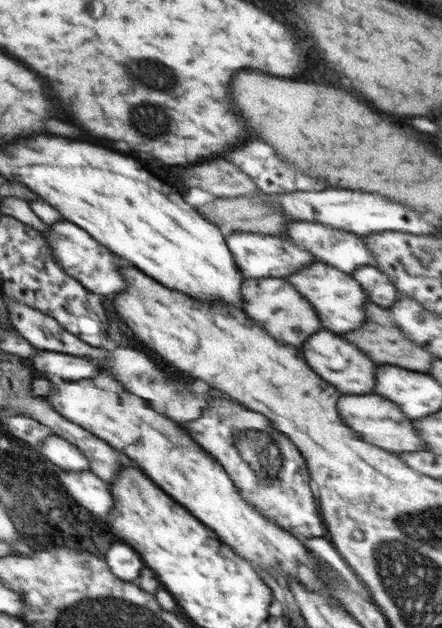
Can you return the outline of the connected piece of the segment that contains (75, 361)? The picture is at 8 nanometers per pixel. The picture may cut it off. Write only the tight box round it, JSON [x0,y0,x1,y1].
[31,351,97,379]

